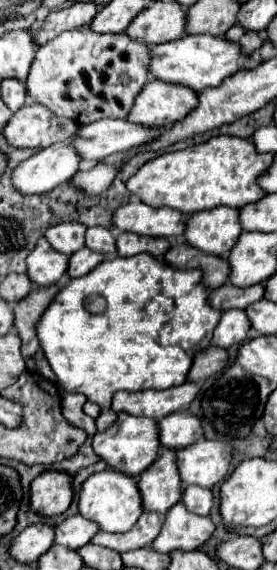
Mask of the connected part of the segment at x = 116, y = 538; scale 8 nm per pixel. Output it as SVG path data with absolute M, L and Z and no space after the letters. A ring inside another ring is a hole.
M144 512L136 526L124 534L108 534L108 532L98 532L92 538L92 544L116 550L116 552L128 552L128 550L136 550L136 548L144 548L150 546L150 542L156 538L156 534L160 532L164 522L164 514L156 514L156 512Z

